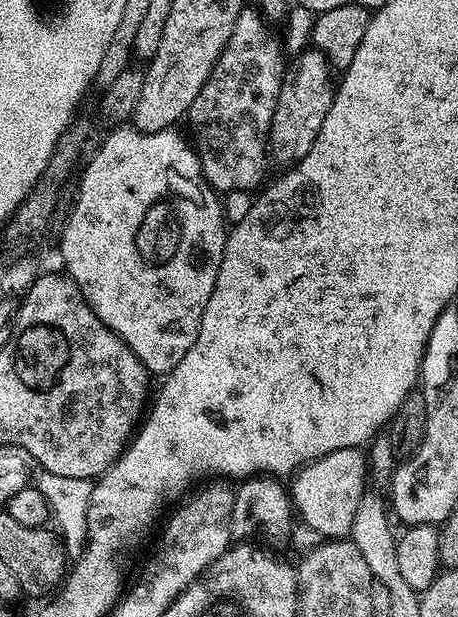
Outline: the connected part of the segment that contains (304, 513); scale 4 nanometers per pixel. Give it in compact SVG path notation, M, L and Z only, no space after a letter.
M361 448L332 451L293 474L292 505L302 521L322 539L346 539L356 519L356 509L368 492L368 457Z

